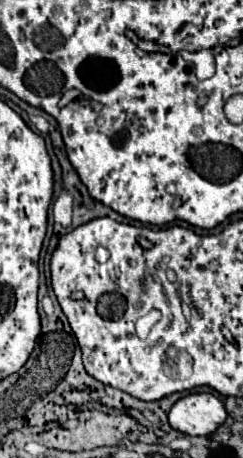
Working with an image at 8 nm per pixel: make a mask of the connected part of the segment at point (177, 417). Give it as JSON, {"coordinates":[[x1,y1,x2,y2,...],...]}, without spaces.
{"coordinates":[[190,393,172,405,168,421,186,435,210,435,226,421,226,409,212,393]]}

